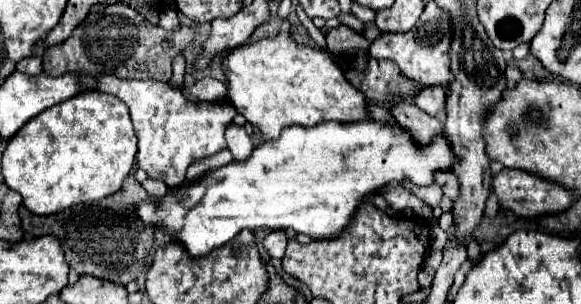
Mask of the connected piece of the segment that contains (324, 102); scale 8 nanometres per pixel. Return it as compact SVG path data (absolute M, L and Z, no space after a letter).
M285 19L277 37L267 37L253 45L237 47L223 59L225 77L229 81L229 95L226 95L225 99L231 101L231 105L237 109L237 113L241 113L251 125L259 127L259 131L265 139L279 139L281 131L291 125L315 127L323 121L355 123L355 121L363 121L363 119L373 119L369 113L365 95L343 77L343 73L337 69L335 63L331 63L331 53L325 49L297 45L291 39L291 28L290 21Z

